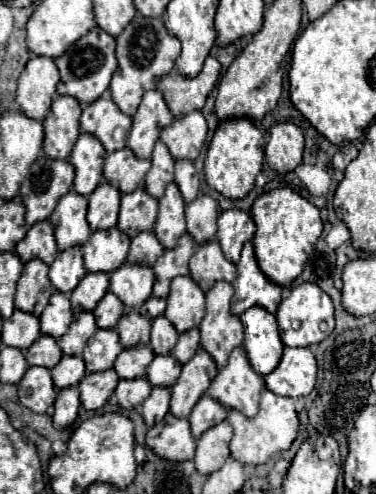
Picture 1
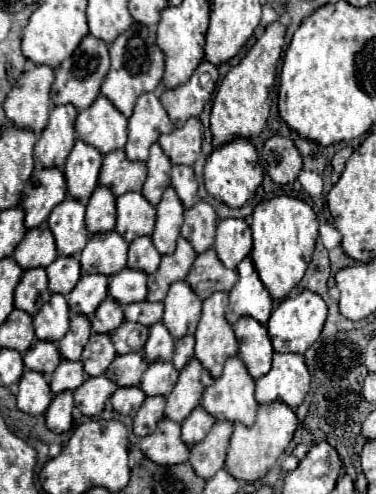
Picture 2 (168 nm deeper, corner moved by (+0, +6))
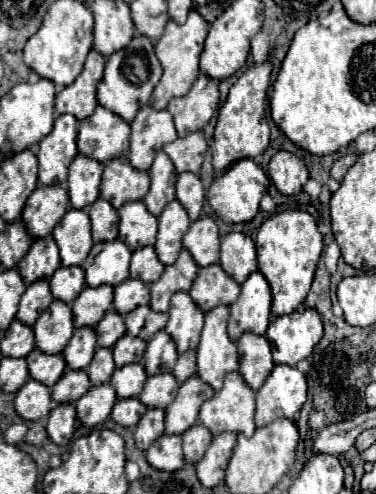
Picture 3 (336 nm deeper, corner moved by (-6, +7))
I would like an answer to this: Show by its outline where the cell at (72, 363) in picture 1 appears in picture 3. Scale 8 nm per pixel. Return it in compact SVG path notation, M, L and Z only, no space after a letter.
M66 369L52 387L52 399L58 403L76 403L90 389L90 379L84 369Z

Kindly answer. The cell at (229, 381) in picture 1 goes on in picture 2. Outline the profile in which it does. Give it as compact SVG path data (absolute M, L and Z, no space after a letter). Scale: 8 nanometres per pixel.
M228 358L224 372L204 390L202 408L216 420L242 422L252 426L258 404L254 400L254 378L240 358Z

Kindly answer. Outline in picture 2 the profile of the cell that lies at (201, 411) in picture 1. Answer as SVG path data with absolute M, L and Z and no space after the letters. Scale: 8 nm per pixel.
M202 406L194 408L192 414L182 422L182 440L186 442L186 446L192 448L202 438L206 438L206 434L214 426L214 422L216 422L216 418L210 416L208 412L204 412Z

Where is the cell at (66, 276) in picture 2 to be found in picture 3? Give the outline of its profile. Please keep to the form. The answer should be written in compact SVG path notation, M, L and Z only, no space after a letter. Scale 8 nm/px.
M78 265L58 267L54 275L50 277L50 289L52 289L54 299L68 301L70 305L84 289L84 269Z

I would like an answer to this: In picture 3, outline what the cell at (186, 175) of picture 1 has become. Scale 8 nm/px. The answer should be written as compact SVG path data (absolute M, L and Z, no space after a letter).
M180 173L176 181L176 199L186 207L190 221L196 221L204 205L204 187L200 177L194 173Z

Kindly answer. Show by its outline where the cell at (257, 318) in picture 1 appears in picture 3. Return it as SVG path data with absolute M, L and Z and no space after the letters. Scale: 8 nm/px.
M248 331L236 341L236 345L240 353L240 375L254 391L258 391L274 367L270 341Z

